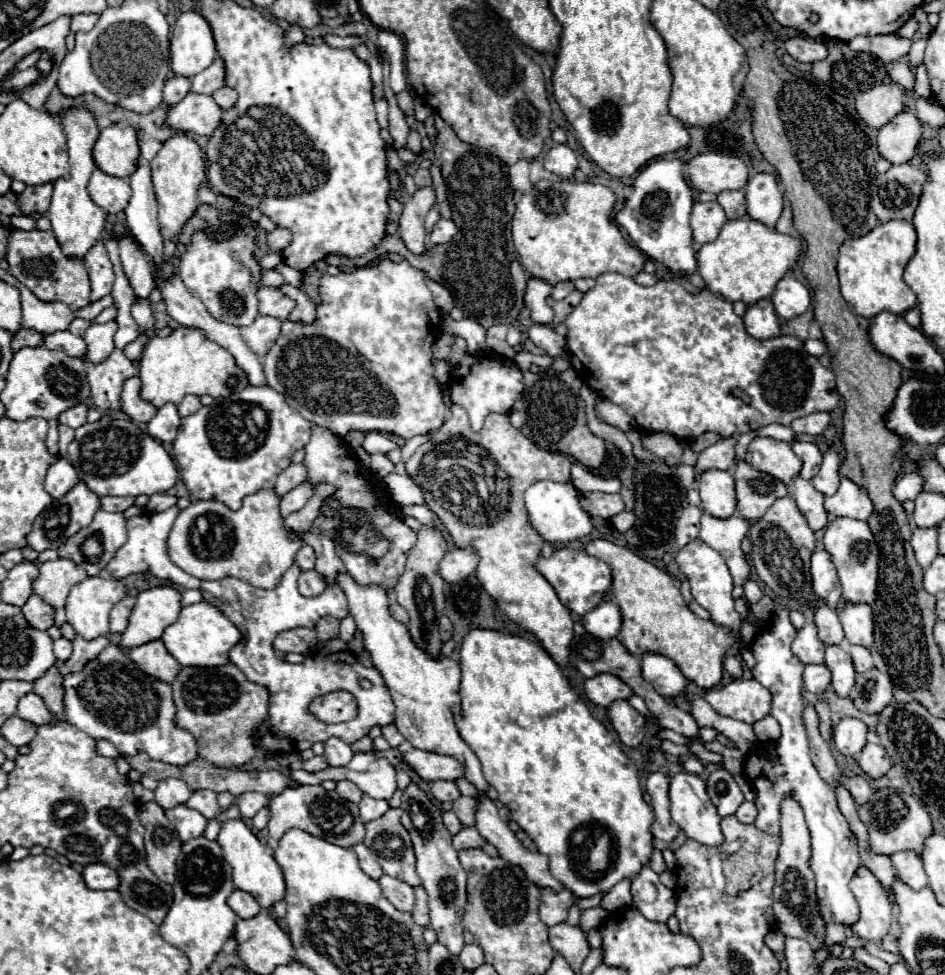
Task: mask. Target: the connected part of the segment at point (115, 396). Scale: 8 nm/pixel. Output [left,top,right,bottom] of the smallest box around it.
[85,348,137,410]

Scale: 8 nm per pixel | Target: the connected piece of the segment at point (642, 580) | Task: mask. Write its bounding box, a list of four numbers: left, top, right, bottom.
[585,538,757,688]

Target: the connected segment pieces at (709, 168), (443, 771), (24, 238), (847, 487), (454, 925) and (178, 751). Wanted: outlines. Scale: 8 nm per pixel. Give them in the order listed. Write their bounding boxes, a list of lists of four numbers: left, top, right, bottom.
[[687,152,749,194],[401,748,463,782],[5,230,89,312],[825,478,873,520],[401,784,467,954],[63,646,197,764]]

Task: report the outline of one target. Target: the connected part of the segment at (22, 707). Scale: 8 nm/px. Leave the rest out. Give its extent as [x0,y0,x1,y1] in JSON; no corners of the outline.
[17,692,53,724]

